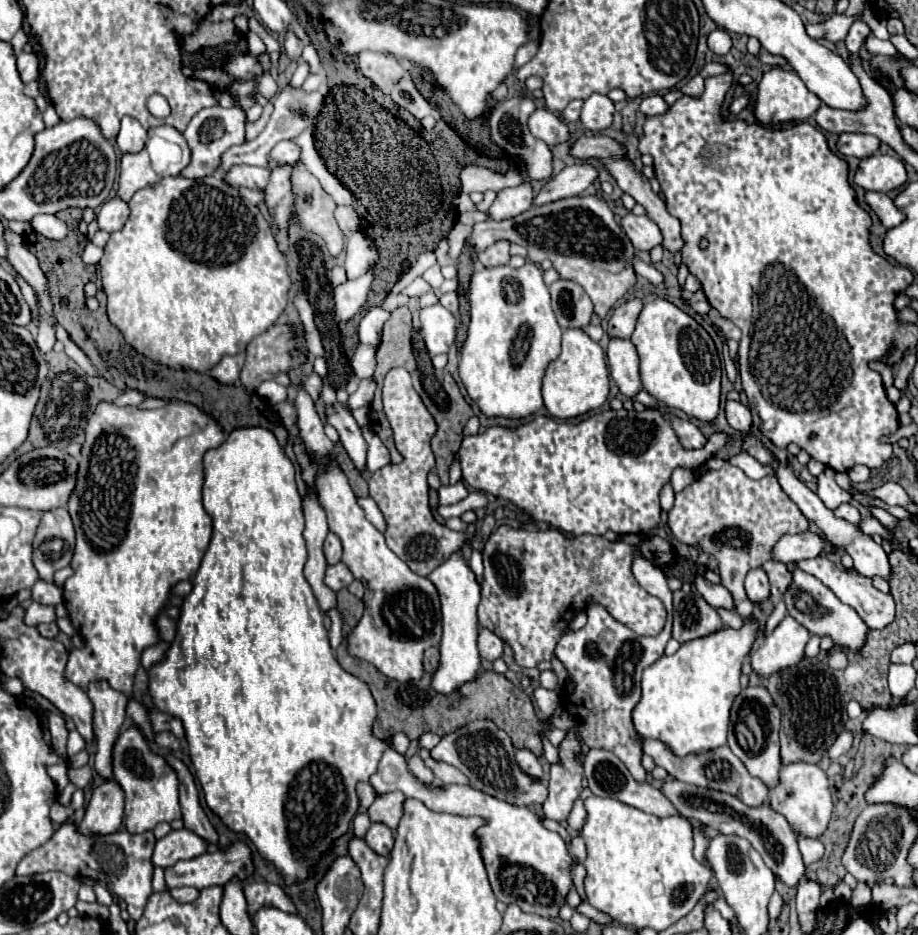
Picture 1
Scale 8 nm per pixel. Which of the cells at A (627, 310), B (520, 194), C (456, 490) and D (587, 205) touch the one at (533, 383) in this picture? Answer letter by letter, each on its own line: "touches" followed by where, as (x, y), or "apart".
A: apart
B: apart
C: apart
D: touches (531, 261)

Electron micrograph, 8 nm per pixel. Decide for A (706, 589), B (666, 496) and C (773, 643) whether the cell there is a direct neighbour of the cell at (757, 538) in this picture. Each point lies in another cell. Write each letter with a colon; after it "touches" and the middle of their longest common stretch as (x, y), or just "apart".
A: touches (729, 591)
B: touches (673, 503)
C: apart

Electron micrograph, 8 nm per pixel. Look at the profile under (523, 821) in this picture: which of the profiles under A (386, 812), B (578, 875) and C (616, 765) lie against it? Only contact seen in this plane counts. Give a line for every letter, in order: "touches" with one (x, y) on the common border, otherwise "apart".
A: touches (392, 792)
B: touches (571, 874)
C: apart

